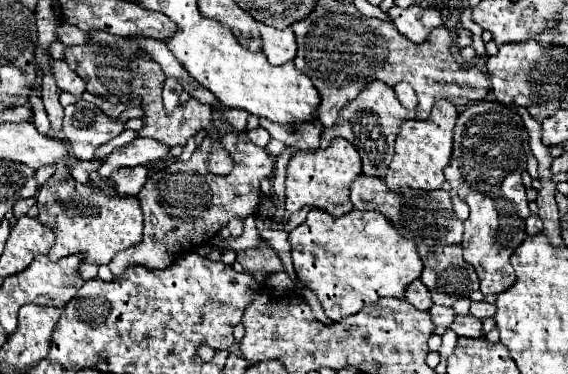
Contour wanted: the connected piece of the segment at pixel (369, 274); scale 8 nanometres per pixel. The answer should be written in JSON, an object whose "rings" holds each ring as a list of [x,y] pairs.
{"rings":[[[310,209],[306,221],[288,239],[300,281],[316,293],[332,321],[350,317],[382,297],[404,297],[406,287],[424,269],[416,243],[402,237],[378,211],[354,209],[342,217],[332,217],[326,211]]]}

